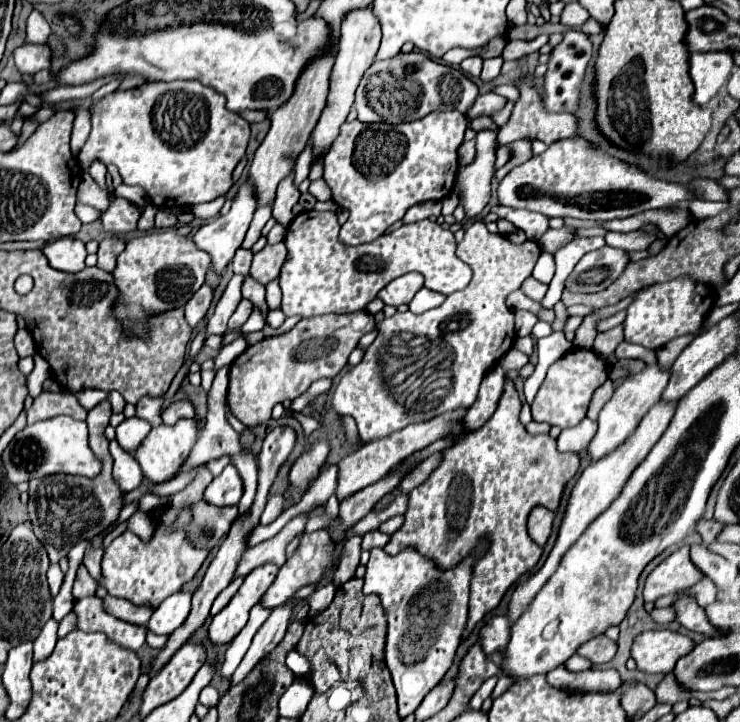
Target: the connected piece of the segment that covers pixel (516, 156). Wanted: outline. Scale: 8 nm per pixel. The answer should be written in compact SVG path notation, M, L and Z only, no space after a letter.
M515 141L515 143L509 143L507 145L511 149L511 159L495 173L497 179L503 179L503 175L507 175L507 169L513 169L515 165L513 163L525 163L529 157L531 157L531 143L527 141Z

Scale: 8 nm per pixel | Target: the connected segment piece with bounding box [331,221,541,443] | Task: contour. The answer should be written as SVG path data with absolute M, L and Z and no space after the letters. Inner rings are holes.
M477 221L465 229L465 237L457 245L457 255L461 255L473 269L471 283L463 291L455 291L453 297L447 297L441 307L429 309L421 315L405 311L383 319L379 335L367 347L363 361L347 371L335 387L331 407L337 413L349 413L355 417L363 443L389 437L405 425L471 407L487 371L515 345L515 315L505 305L505 299L531 275L541 255L539 243L525 241L515 245L505 235L491 233L485 223ZM405 331L429 337L427 347L417 355L399 359L395 359L391 351L383 353L383 349L391 345L391 337Z

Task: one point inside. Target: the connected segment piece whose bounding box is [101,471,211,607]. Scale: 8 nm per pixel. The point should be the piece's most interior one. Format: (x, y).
(144, 572)

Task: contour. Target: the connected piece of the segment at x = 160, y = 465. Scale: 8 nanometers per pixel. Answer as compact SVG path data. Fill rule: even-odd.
M179 419L175 425L161 423L159 427L153 427L135 451L135 459L141 465L145 479L155 481L155 483L163 483L171 477L175 477L181 463L185 461L191 447L195 445L195 441L197 441L197 419Z

